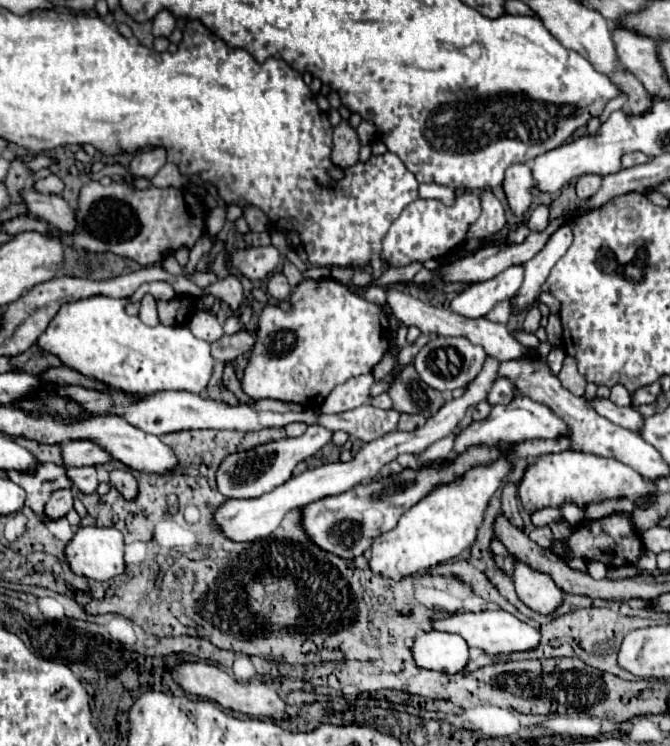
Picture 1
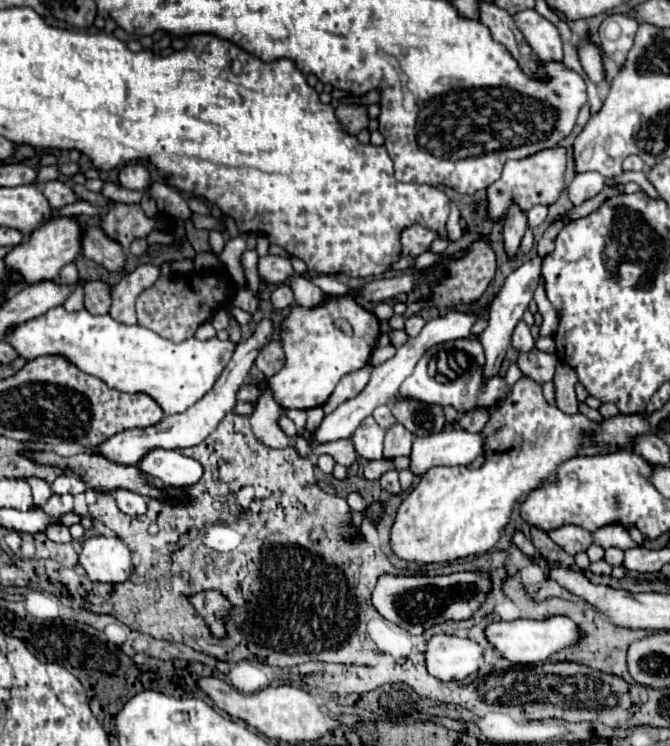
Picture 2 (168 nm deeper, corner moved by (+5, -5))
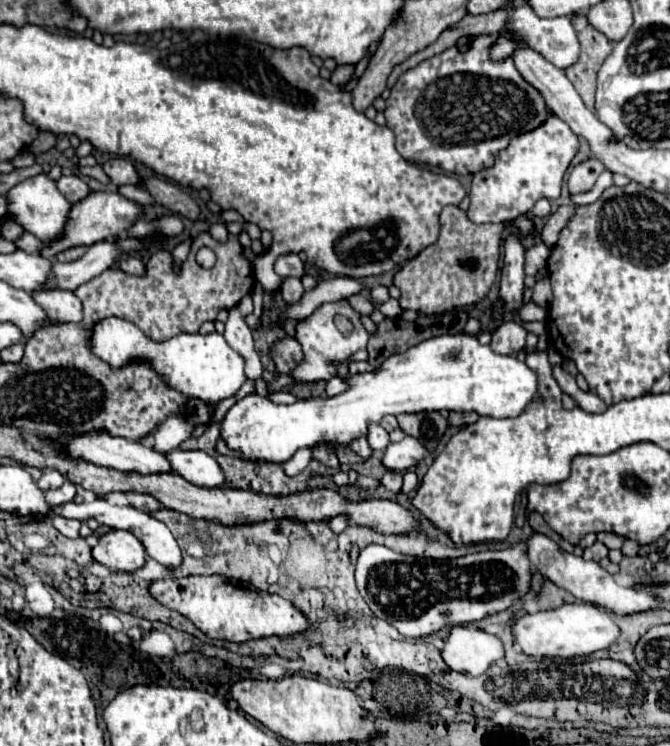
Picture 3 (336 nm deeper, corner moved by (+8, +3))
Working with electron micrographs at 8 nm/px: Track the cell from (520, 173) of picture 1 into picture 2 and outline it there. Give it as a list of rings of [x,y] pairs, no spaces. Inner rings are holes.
[[[512,204],[504,216],[504,246],[510,258],[518,256],[518,246],[524,236],[528,222],[526,222],[526,212],[520,210],[516,204]]]

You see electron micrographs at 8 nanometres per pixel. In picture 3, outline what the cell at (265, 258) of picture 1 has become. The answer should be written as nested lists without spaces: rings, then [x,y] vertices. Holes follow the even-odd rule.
[[[283,254],[277,258],[275,262],[275,272],[281,276],[281,278],[289,278],[289,276],[295,276],[295,278],[303,278],[305,274],[305,264],[301,262],[301,258],[297,254]]]

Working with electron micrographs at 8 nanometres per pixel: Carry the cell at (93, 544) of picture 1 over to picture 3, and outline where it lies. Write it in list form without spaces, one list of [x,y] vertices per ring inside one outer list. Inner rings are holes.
[[[111,530],[99,538],[99,544],[93,548],[93,558],[107,568],[135,572],[143,568],[147,554],[143,544],[131,532]]]

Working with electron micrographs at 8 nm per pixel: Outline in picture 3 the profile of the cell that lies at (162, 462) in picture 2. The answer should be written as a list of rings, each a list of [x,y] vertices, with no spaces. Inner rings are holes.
[[[175,448],[167,456],[171,456],[171,466],[175,468],[175,472],[195,486],[221,488],[225,484],[225,474],[221,466],[207,452],[201,452],[201,450],[183,452]]]

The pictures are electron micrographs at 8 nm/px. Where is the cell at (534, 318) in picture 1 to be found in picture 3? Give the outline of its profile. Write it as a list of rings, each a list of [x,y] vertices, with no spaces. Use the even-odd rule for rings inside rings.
[[[507,322],[495,330],[489,346],[497,354],[505,354],[505,356],[517,354],[519,350],[525,348],[525,336],[527,332],[523,326],[519,326],[517,322]]]

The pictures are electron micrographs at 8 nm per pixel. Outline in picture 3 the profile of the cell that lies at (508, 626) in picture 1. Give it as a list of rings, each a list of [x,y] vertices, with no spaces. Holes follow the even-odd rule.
[[[563,604],[555,610],[525,614],[513,624],[515,644],[533,658],[579,658],[609,648],[619,638],[619,628],[611,614],[595,604]]]

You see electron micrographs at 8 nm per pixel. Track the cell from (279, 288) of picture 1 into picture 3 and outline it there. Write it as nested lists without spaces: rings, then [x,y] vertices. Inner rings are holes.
[[[285,278],[281,284],[281,296],[287,304],[295,304],[301,300],[301,296],[305,294],[305,288],[301,284],[299,278]]]

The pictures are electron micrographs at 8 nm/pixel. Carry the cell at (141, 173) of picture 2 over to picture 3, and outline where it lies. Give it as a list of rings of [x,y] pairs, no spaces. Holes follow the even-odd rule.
[[[109,158],[103,164],[103,170],[113,184],[137,184],[139,180],[133,164],[127,158]]]

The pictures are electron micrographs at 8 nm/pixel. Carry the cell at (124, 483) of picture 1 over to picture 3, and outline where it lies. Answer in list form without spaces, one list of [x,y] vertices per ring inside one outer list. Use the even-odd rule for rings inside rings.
[[[127,492],[127,500],[133,508],[139,508],[143,512],[157,512],[161,510],[161,502],[149,494],[139,494],[139,492]]]

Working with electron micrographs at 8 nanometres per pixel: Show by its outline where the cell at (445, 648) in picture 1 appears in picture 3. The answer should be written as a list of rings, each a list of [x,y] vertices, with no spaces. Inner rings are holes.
[[[455,626],[445,640],[441,656],[451,670],[481,676],[505,656],[505,650],[503,642],[493,634],[487,634],[475,626]]]

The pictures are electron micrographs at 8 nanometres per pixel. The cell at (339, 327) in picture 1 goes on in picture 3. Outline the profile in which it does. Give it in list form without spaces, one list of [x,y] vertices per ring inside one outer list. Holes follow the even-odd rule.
[[[339,300],[339,302],[331,302],[331,304],[323,304],[319,306],[309,318],[305,318],[299,326],[297,326],[297,334],[295,338],[299,340],[301,348],[303,348],[303,354],[305,354],[305,360],[293,370],[293,378],[299,380],[299,382],[315,382],[315,380],[329,380],[335,376],[337,372],[337,364],[347,360],[353,352],[361,350],[367,346],[367,330],[363,328],[361,320],[359,320],[359,312],[351,310],[349,302],[347,300]],[[337,314],[343,314],[345,318],[349,318],[353,322],[353,334],[349,336],[343,336],[337,328],[335,328],[335,322],[333,318]]]

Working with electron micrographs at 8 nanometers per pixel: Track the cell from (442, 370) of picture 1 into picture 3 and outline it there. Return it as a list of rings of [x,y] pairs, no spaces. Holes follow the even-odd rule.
[[[453,334],[453,336],[435,336],[417,346],[411,346],[407,352],[389,356],[373,372],[353,374],[347,380],[347,390],[335,396],[313,396],[297,400],[293,404],[273,404],[267,396],[249,394],[237,400],[221,422],[221,440],[227,448],[241,452],[247,462],[271,462],[285,464],[301,448],[317,448],[329,444],[333,448],[349,446],[353,440],[367,436],[369,422],[379,424],[387,414],[419,414],[435,410],[457,410],[457,412],[477,412],[479,416],[491,418],[509,418],[519,416],[537,394],[537,374],[525,362],[515,356],[499,356],[489,346],[483,346],[477,336],[471,334]]]

